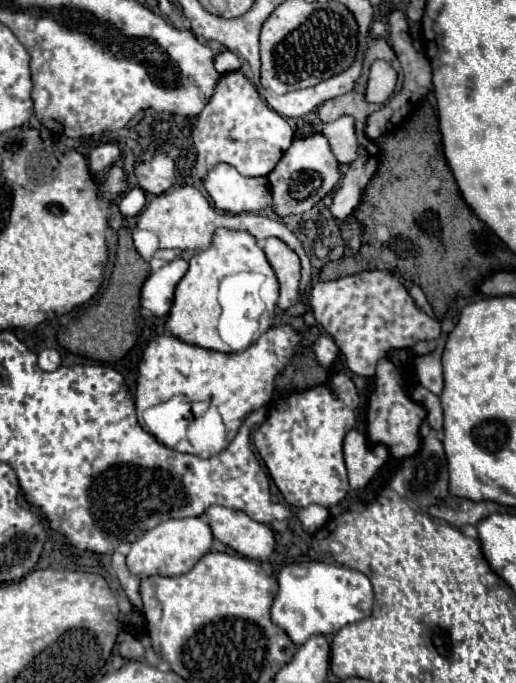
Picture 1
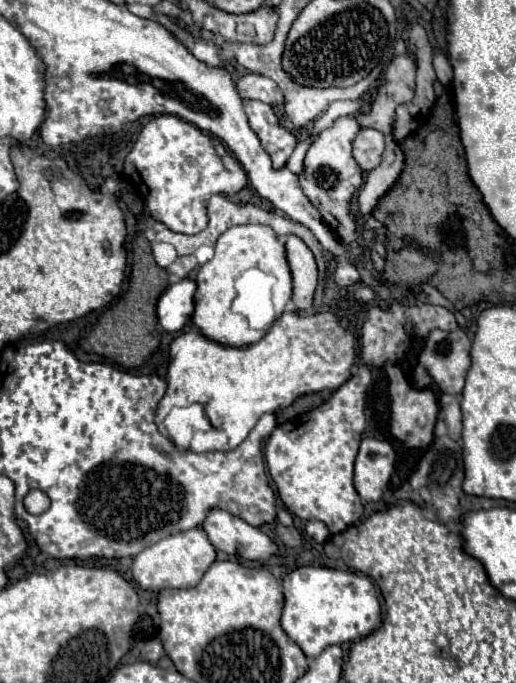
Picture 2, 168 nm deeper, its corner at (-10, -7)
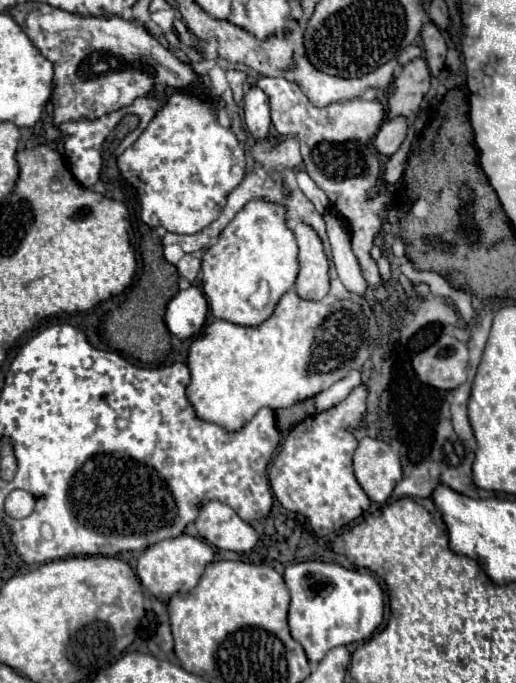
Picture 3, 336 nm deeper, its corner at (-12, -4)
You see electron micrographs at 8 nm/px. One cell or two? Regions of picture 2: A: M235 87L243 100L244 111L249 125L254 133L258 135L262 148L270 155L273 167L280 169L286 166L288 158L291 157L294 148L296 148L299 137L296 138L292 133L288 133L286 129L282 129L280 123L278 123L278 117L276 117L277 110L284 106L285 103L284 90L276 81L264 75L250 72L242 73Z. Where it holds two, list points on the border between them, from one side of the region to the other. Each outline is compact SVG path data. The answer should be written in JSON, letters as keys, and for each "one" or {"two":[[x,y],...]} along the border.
{"A":{"two":[[243,100],[246,98],[259,99],[270,104],[276,110]]}}

